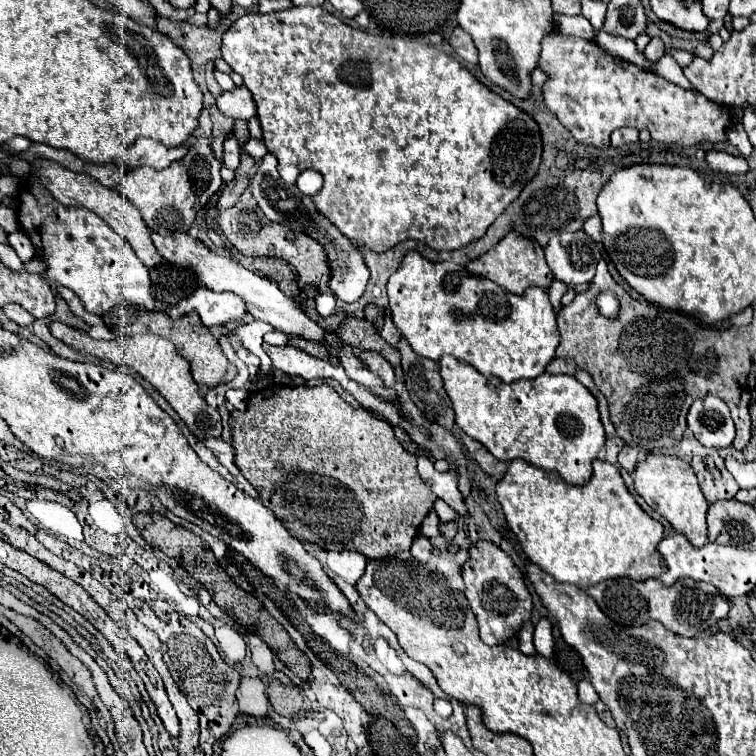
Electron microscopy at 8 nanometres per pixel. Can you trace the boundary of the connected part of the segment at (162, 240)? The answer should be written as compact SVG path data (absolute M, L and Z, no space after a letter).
M153 234L151 236L155 248L159 250L159 254L171 262L173 266L191 272L201 284L205 284L207 288L215 290L215 292L233 292L237 296L241 296L245 300L247 312L261 322L271 324L275 330L287 332L291 336L303 336L307 340L323 340L323 330L303 312L295 306L295 302L285 296L275 282L271 282L265 276L253 274L247 268L243 268L237 260L229 258L229 256L217 256L203 240L193 238L191 234L175 234L175 236L161 236L161 234Z

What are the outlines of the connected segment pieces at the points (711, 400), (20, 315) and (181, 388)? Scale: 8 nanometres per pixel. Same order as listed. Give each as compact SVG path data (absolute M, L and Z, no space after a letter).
M705 396L691 404L687 424L693 436L707 448L725 450L735 440L735 424L727 404L717 396Z
M7 304L5 308L3 308L3 312L5 312L5 316L9 318L9 320L13 320L13 322L17 322L19 326L31 326L33 324L33 314L29 314L23 306L19 306L19 304Z
M51 322L49 330L57 340L65 342L67 346L71 346L83 354L91 354L95 358L107 358L119 366L127 366L127 368L135 370L139 376L143 376L151 386L155 386L159 390L159 394L171 404L171 408L187 424L191 434L195 438L199 438L201 442L205 442L207 438L221 436L221 432L223 432L221 416L211 406L207 406L205 398L199 392L199 386L191 378L191 364L183 356L177 354L173 342L169 342L167 338L149 332L149 334L125 336L118 340L93 340L87 332L75 330L61 322Z

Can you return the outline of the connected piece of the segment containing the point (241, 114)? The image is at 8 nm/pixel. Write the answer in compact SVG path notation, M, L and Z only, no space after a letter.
M239 86L231 92L223 92L221 98L217 100L217 108L221 110L223 116L233 118L233 120L237 120L237 118L249 120L251 116L257 114L253 94L249 92L247 86Z

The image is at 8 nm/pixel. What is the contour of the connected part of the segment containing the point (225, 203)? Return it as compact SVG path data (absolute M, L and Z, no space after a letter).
M241 152L241 164L239 164L239 168L235 170L235 180L231 180L231 182L225 186L225 190L223 190L223 194L221 194L219 202L217 202L217 208L219 208L219 210L231 208L231 206L235 206L235 204L239 202L241 194L243 194L243 192L247 190L247 186L249 186L249 170L253 168L253 164L255 164L255 160L253 160L247 152Z

